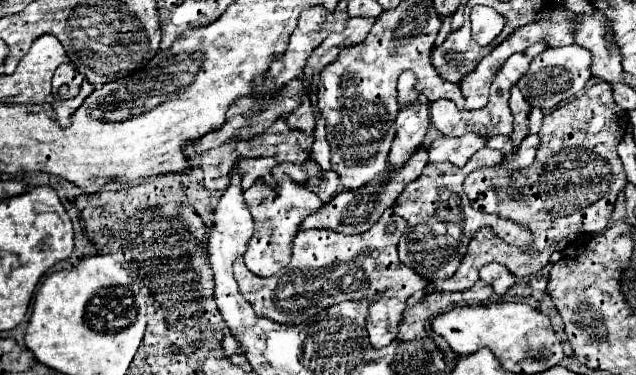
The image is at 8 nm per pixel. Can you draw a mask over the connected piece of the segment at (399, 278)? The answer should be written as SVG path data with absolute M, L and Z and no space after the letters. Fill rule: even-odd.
M387 209L383 213L383 217L369 231L365 231L361 235L343 235L343 233L333 233L333 231L327 231L327 229L301 231L295 237L295 243L293 243L293 259L281 271L281 275L273 275L273 277L267 277L267 279L257 277L245 267L243 259L239 257L235 261L235 279L239 283L239 291L245 297L245 301L251 303L257 317L267 317L267 319L271 319L275 323L281 323L281 325L299 325L307 317L317 313L319 309L325 309L325 307L331 307L331 305L337 305L337 303L343 303L343 301L349 301L349 299L369 299L369 297L375 297L375 295L381 293L379 303L371 303L369 317L367 317L367 327L371 327L371 329L367 329L369 341L375 349L381 349L381 347L389 345L395 339L407 297L411 297L415 291L429 285L429 279L417 275L409 267L405 267L397 257L397 243L399 243L399 237L403 235L403 231L405 231L405 225L407 225L405 219L397 217L393 213L393 209ZM389 223L395 225L395 233L387 233Z

